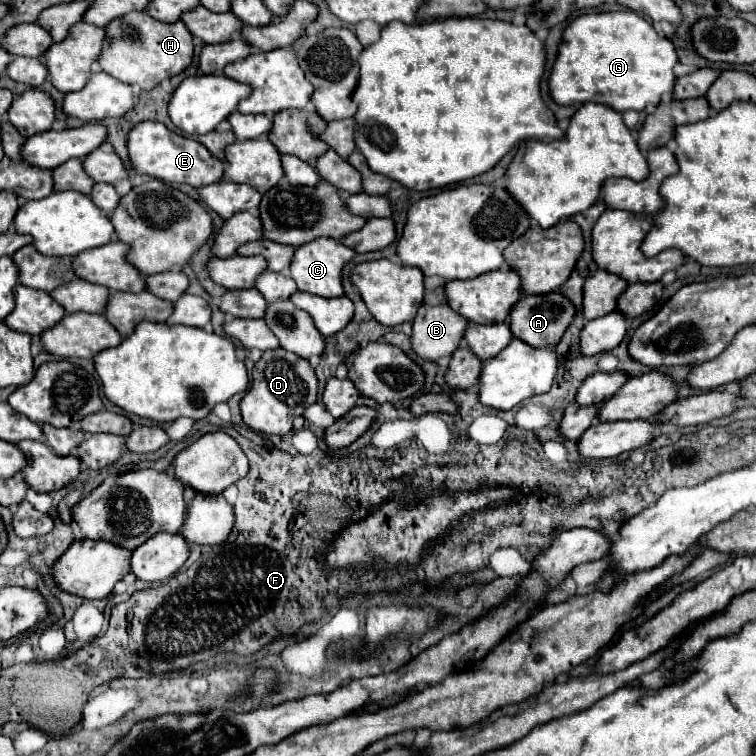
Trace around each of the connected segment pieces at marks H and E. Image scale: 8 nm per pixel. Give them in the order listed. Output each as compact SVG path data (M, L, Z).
M132 11L112 21L106 25L106 39L108 43L98 59L102 71L110 73L122 83L140 85L144 91L150 91L160 81L182 73L186 67L190 67L194 57L194 37L188 33L182 21L160 23L154 17L148 17L148 13Z
M142 121L128 135L128 155L136 173L154 175L168 183L188 183L192 187L222 181L224 161L214 157L202 143L170 131L160 121Z

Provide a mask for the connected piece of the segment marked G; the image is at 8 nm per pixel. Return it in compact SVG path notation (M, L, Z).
M634 11L622 13L586 13L574 19L566 31L558 49L556 63L550 75L550 93L558 105L574 105L574 103L604 103L612 109L624 111L644 111L646 107L656 107L664 93L672 93L676 85L674 65L678 63L678 55L674 43L656 33L656 29Z

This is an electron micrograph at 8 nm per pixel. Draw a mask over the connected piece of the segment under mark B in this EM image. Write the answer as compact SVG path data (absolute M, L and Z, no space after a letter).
M440 285L426 293L412 327L414 327L414 333L412 333L414 351L428 361L438 361L440 357L452 355L458 349L458 345L462 343L462 337L464 337L464 329L468 327L468 321L464 321L464 317L460 317L460 313L456 313L448 305L448 301L444 297L444 285Z

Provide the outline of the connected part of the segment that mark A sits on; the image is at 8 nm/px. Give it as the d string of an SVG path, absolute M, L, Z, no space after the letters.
M552 291L550 295L548 293L526 295L516 303L516 307L510 313L510 329L514 337L526 341L532 347L546 347L546 345L556 345L556 341L560 341L568 325L574 321L574 317L576 317L574 303L560 291Z

